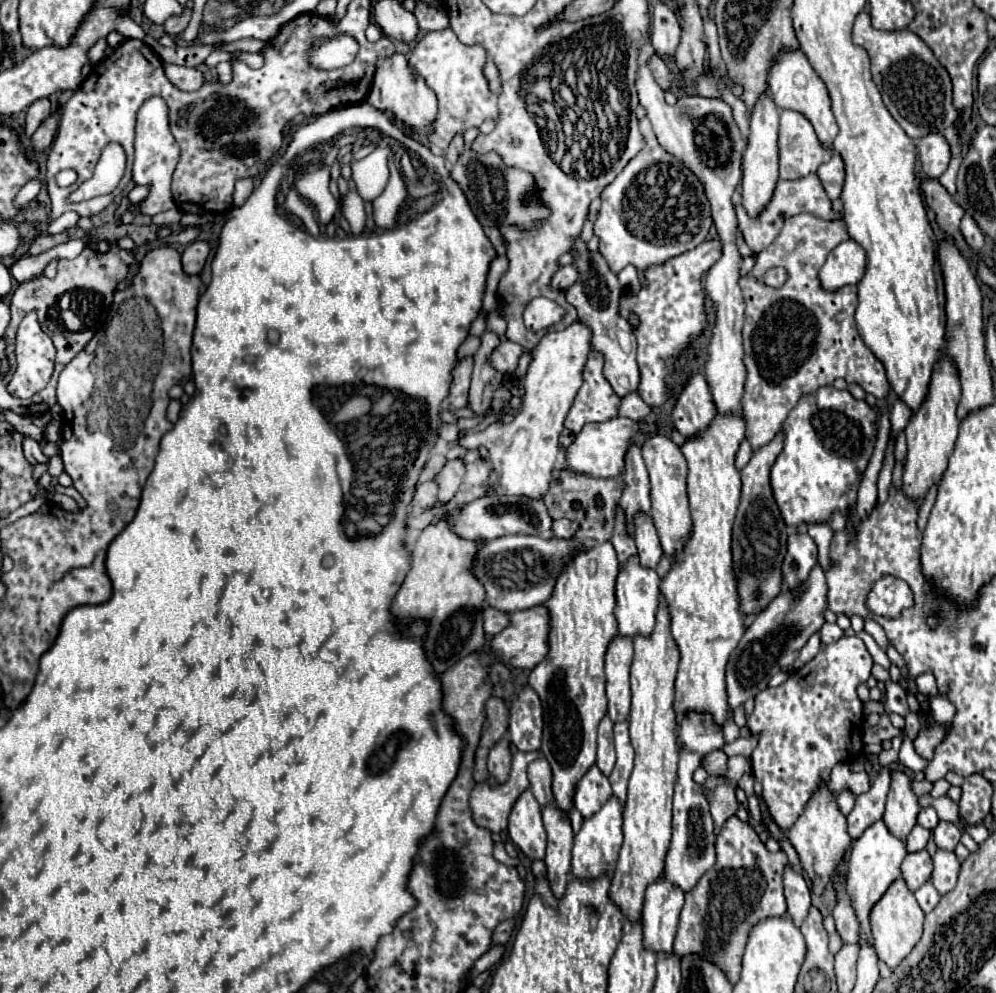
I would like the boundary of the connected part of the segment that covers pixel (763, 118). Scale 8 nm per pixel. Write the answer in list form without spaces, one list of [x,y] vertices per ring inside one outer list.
[[[762,95],[760,101],[754,105],[750,115],[750,137],[748,137],[748,149],[742,159],[742,205],[750,217],[760,215],[768,201],[772,199],[772,193],[776,189],[778,181],[778,107],[774,105],[770,95]]]

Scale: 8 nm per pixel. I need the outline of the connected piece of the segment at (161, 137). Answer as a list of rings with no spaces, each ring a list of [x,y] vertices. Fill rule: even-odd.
[[[150,97],[140,107],[138,121],[136,121],[136,145],[134,147],[136,147],[136,157],[134,157],[132,179],[136,185],[150,185],[150,195],[138,205],[140,211],[144,215],[156,215],[160,211],[174,207],[176,201],[172,201],[170,179],[172,179],[172,173],[180,159],[180,147],[176,145],[176,139],[170,133],[168,107],[162,97]]]

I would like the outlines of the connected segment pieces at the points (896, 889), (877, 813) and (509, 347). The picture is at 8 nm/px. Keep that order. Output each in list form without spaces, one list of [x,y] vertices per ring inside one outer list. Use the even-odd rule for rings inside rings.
[[[896,879],[890,889],[884,893],[884,897],[874,905],[870,913],[870,923],[872,923],[872,935],[876,943],[876,953],[880,961],[884,961],[892,971],[904,961],[904,957],[912,951],[912,947],[918,943],[922,935],[922,923],[924,923],[924,913],[918,907],[914,895],[908,891],[904,879]]]
[[[884,769],[872,783],[870,791],[856,797],[858,801],[856,801],[854,809],[850,811],[850,815],[846,817],[848,833],[852,839],[860,837],[860,833],[864,833],[864,829],[868,829],[868,825],[882,819],[888,789],[890,789],[890,773],[888,773],[888,769]]]
[[[504,341],[490,355],[490,363],[498,373],[512,375],[516,371],[516,365],[518,365],[518,359],[522,357],[522,353],[524,353],[524,349],[522,349],[520,343]]]

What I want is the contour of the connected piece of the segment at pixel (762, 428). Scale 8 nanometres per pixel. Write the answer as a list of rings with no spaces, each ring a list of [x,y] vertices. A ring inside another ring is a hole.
[[[800,213],[784,223],[772,245],[754,255],[756,269],[740,277],[746,305],[742,337],[748,371],[742,409],[752,449],[766,445],[780,431],[784,417],[802,395],[816,393],[816,389],[832,385],[838,377],[846,383],[858,383],[876,399],[884,399],[890,391],[884,365],[864,345],[856,329],[856,285],[830,293],[818,281],[818,269],[828,253],[846,239],[848,229],[842,219],[826,221],[812,213]],[[772,267],[784,267],[788,273],[788,281],[780,289],[760,285],[760,273]]]

